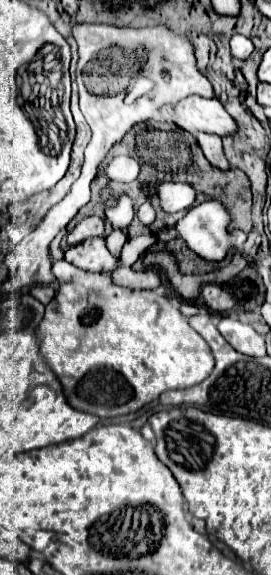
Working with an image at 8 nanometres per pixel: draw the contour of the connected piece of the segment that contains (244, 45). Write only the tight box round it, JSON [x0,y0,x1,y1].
[231,34,253,60]

